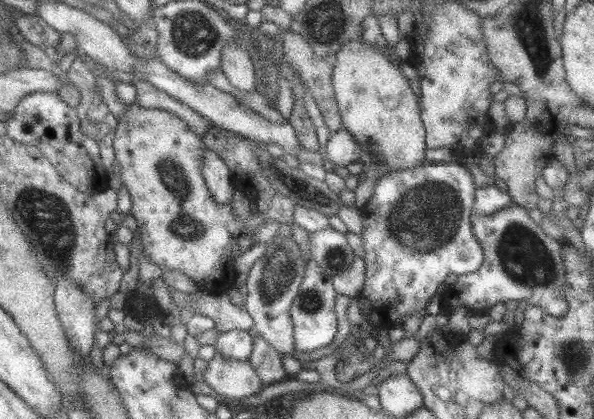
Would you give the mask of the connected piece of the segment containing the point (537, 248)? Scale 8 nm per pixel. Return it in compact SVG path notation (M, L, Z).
M512 201L490 216L480 216L474 212L470 216L470 222L472 231L482 246L484 263L476 272L458 275L458 280L452 284L452 289L446 296L443 296L443 312L451 314L464 305L472 312L484 313L498 302L505 303L508 300L526 300L528 305L532 305L537 312L546 317L549 317L549 314L552 314L552 318L553 316L562 316L568 312L568 301L566 301L566 295L562 291L562 286L566 282L564 259L560 253L562 243L547 236L543 227L530 217L527 208Z

